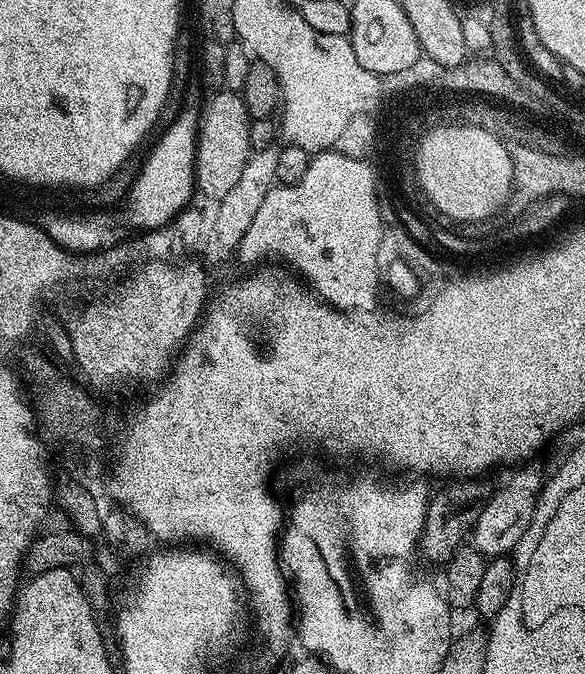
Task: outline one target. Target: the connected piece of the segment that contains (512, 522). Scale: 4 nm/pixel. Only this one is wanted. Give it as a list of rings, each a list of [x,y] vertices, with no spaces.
[[[528,462],[517,467],[516,472],[500,489],[493,491],[481,503],[478,518],[472,524],[470,544],[475,551],[485,558],[508,556],[520,542],[522,526],[532,521],[532,515],[536,509],[536,503],[540,501],[540,493],[543,492],[546,483],[546,472],[536,465],[536,462]]]

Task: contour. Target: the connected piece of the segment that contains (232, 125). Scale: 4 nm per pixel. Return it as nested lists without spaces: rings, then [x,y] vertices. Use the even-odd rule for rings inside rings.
[[[216,90],[212,92],[208,105],[203,105],[200,114],[200,130],[194,141],[194,155],[196,157],[195,187],[204,196],[209,196],[212,202],[219,202],[242,178],[242,169],[246,167],[248,157],[254,149],[250,142],[249,117],[244,97],[240,92]]]

